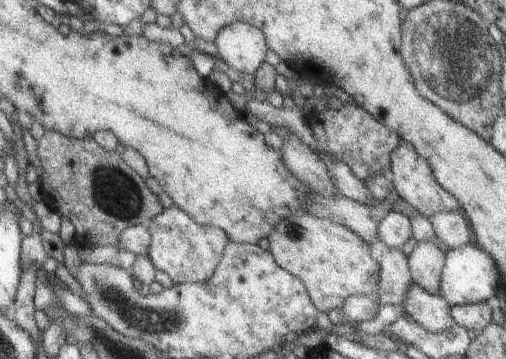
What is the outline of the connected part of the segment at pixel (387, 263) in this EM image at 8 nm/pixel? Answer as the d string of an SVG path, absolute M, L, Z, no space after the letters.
M387 248L378 261L379 277L377 299L380 304L402 306L402 297L408 293L410 283L413 283L408 271L407 257L402 248Z

